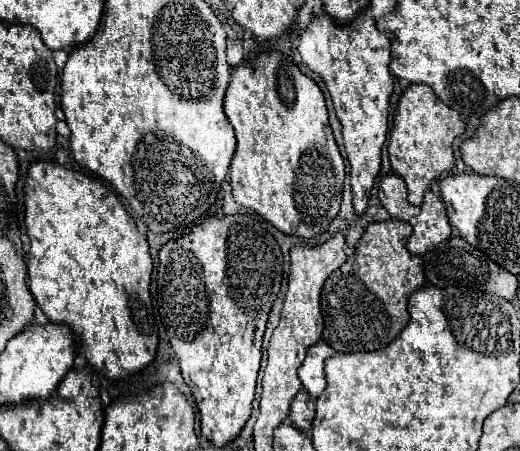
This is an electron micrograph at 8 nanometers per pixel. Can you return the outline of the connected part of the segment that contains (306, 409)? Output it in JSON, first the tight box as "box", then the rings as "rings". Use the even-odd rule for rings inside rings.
{"box":[290,390,316,434],"rings":[[[300,390],[300,392],[296,394],[296,398],[292,400],[292,406],[290,406],[290,422],[292,422],[298,430],[310,434],[314,414],[316,414],[314,400],[310,398],[310,394],[308,394],[306,390]]]}

